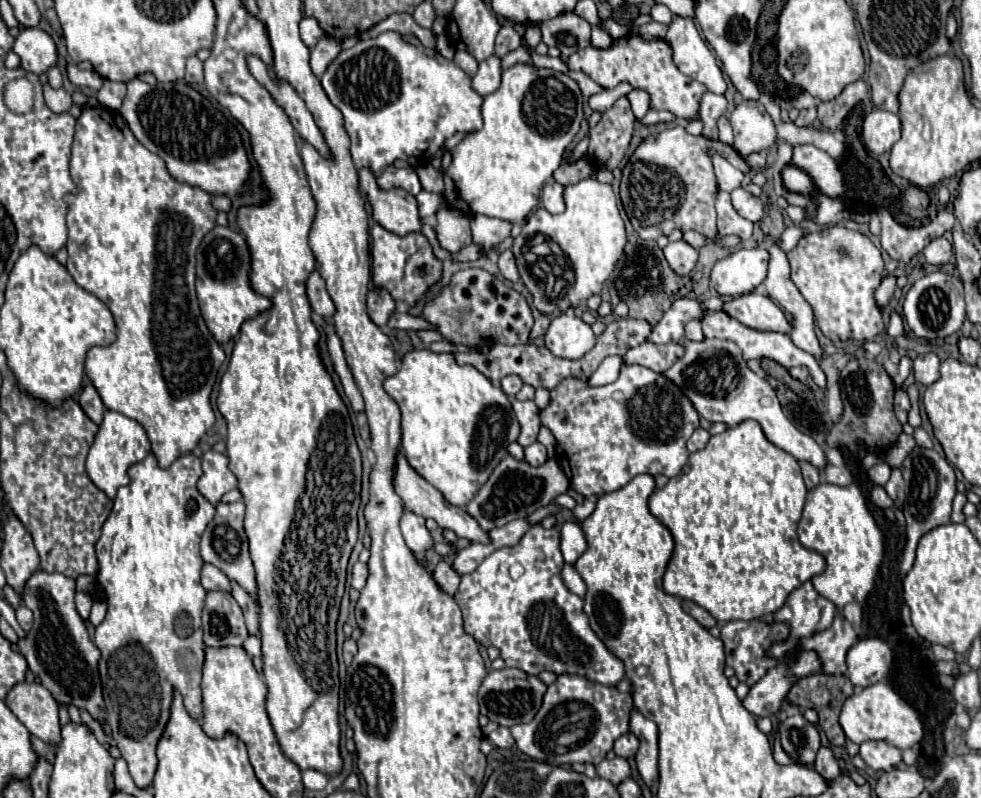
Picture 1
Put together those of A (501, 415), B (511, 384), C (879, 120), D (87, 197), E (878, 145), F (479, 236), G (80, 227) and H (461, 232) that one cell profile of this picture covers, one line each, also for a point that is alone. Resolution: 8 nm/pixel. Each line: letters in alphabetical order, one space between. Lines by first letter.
A
B
C E
D G
F
H

